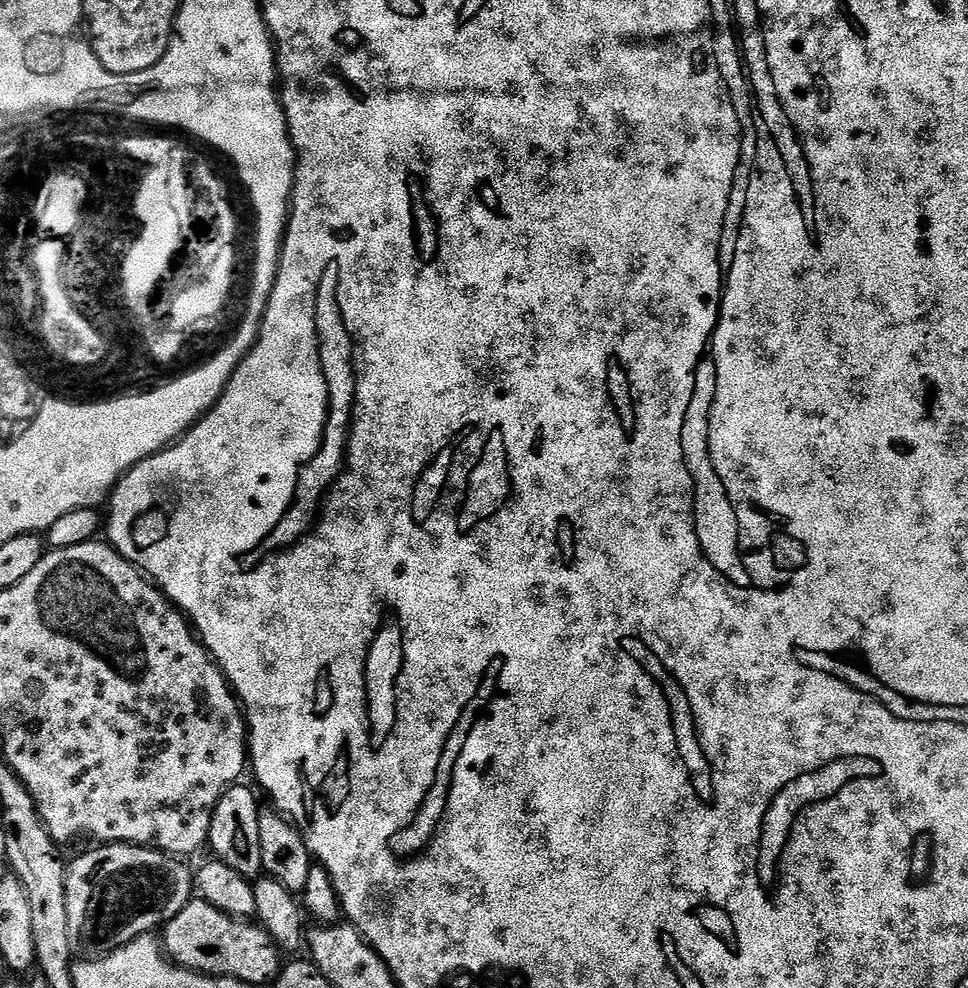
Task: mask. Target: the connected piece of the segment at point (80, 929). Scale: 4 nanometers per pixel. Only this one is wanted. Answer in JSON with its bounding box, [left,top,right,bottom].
[66,843,194,954]

